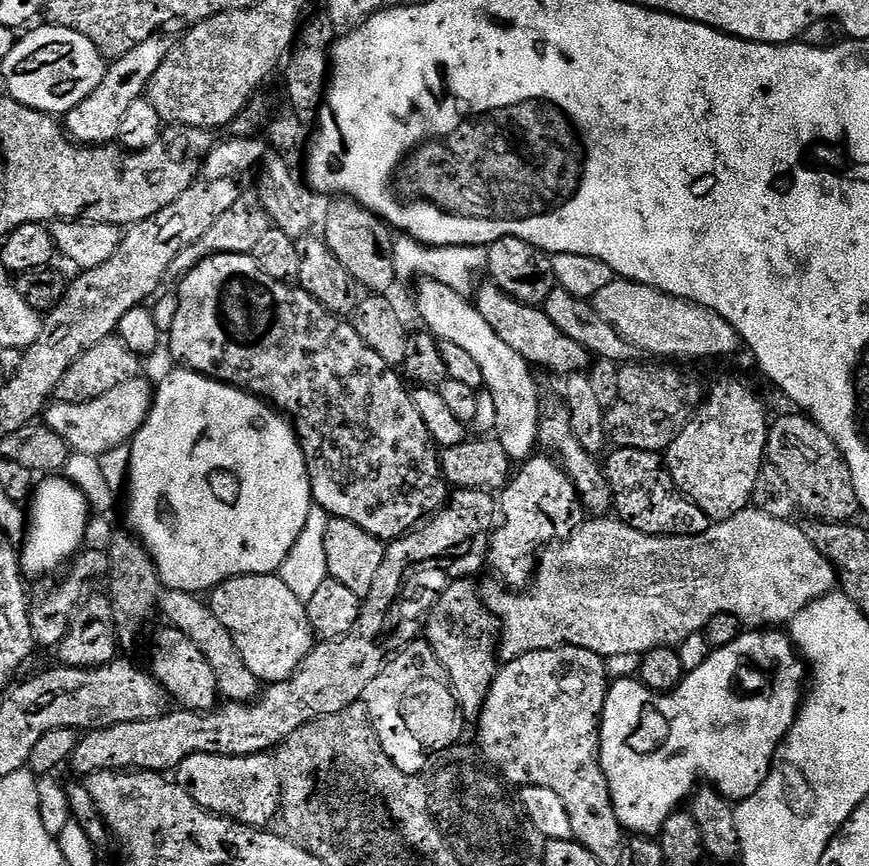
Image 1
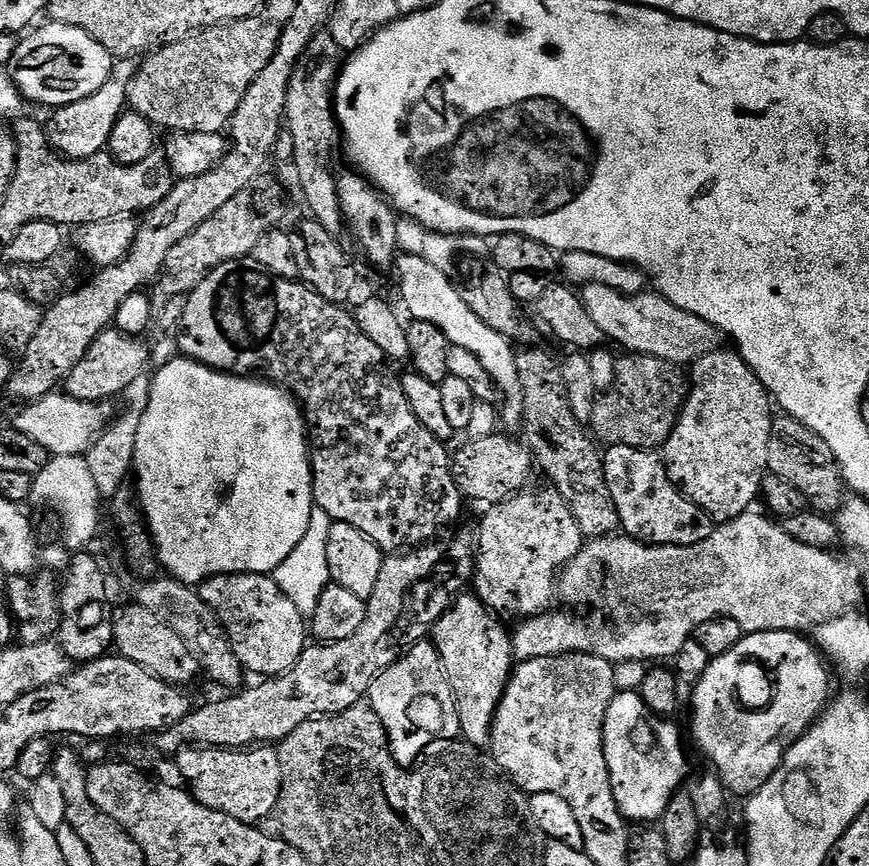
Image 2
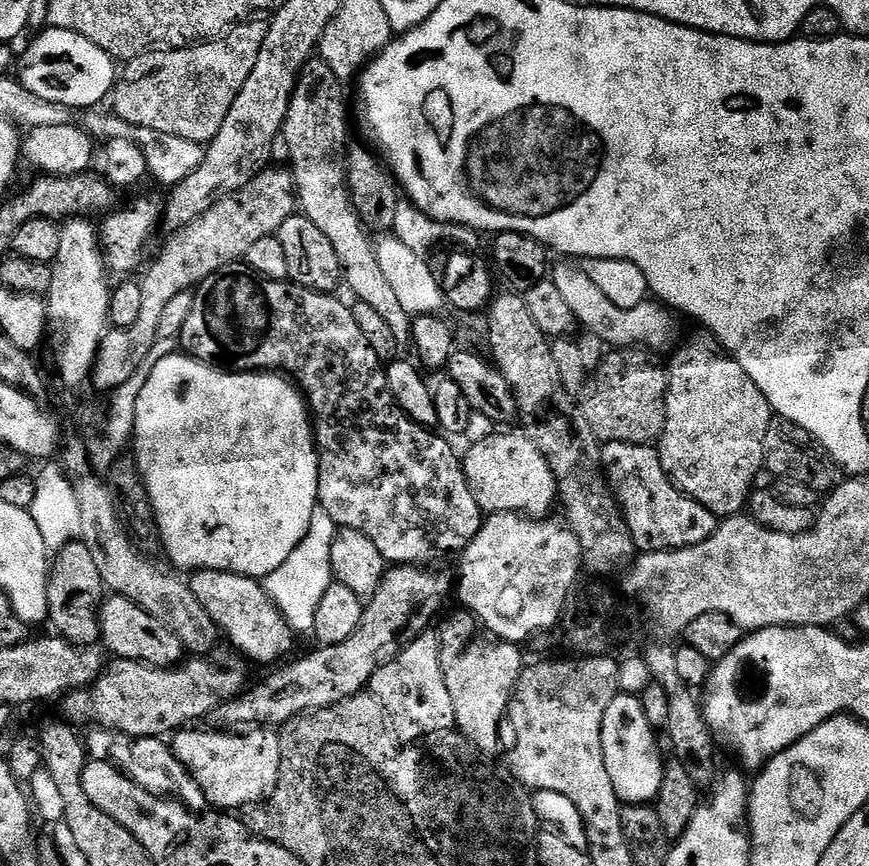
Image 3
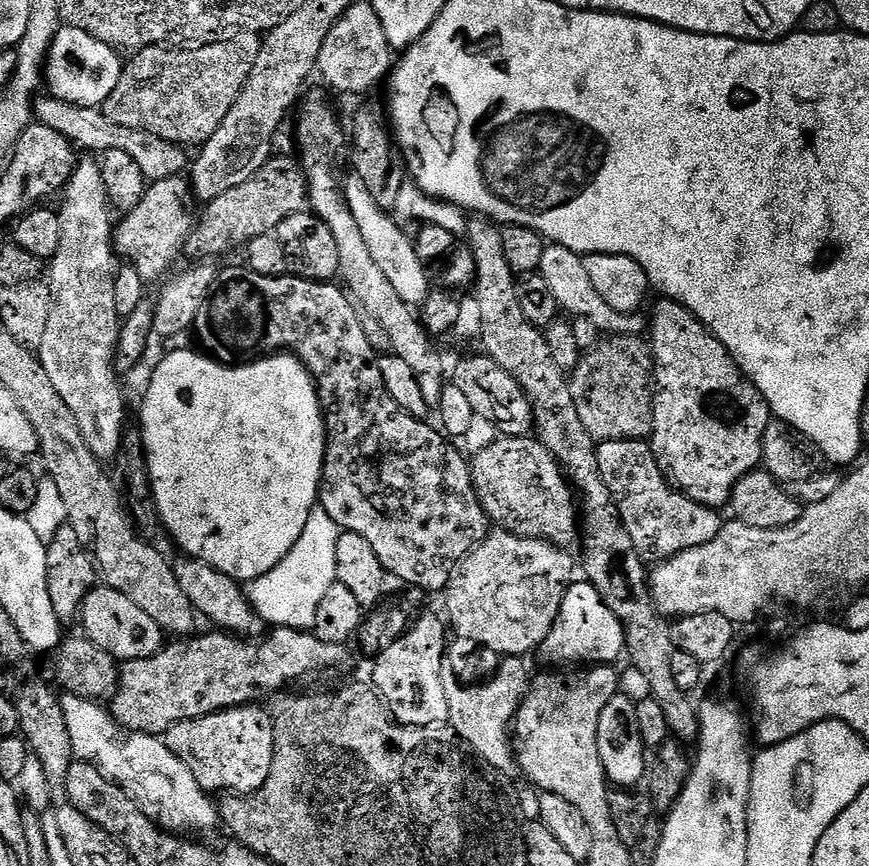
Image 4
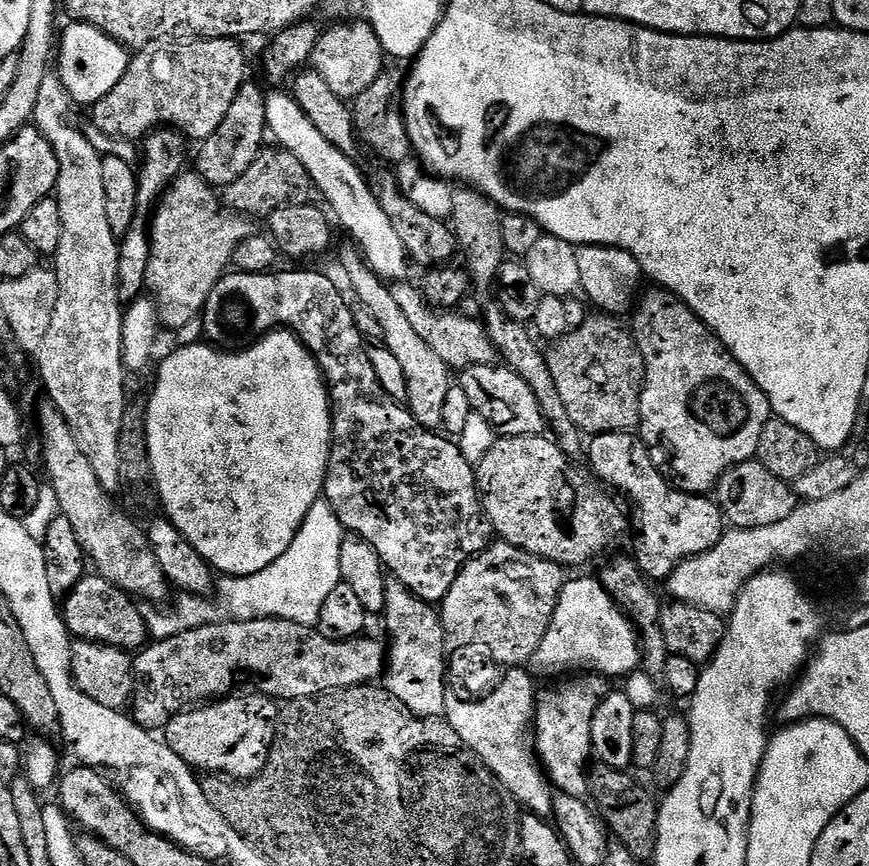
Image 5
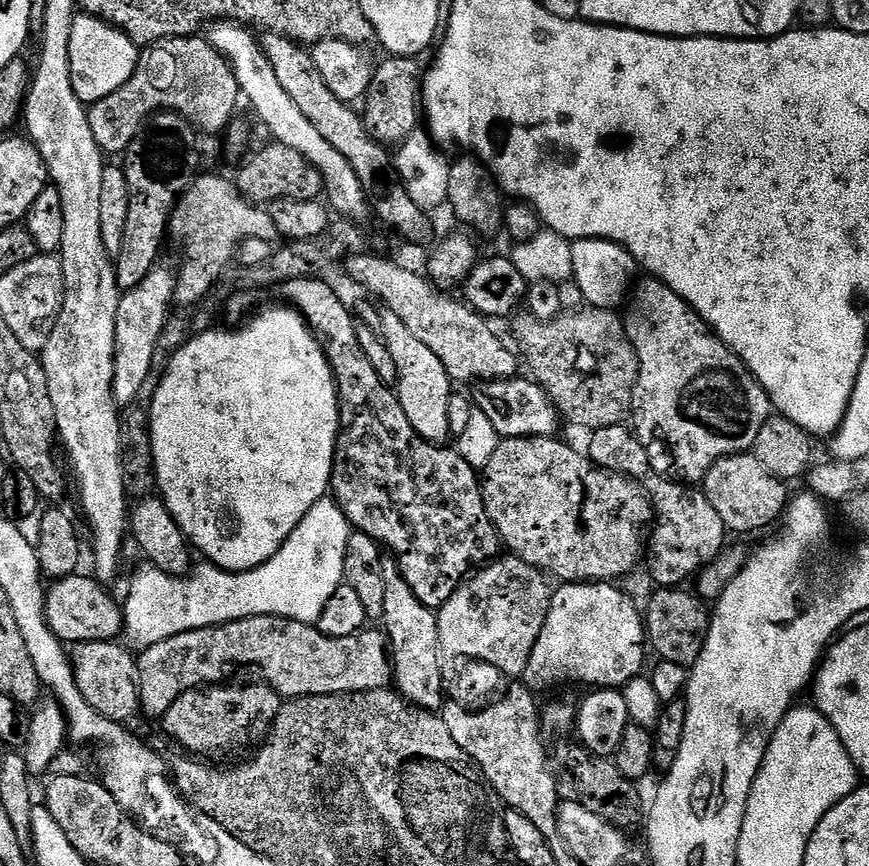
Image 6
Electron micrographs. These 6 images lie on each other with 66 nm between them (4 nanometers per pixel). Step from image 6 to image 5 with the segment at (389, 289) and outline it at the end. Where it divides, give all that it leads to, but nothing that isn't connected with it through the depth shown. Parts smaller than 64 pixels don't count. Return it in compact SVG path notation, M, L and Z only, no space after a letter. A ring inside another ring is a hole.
M400 282L391 289L394 302L398 302L402 314L406 314L410 326L414 326L418 338L446 362L450 370L463 370L470 366L482 366L483 364L495 364L498 360L498 353L494 342L488 336L488 330L479 319L471 320L468 316L459 316L461 313L456 310L441 310L431 308L426 302L423 291L419 287L411 288L411 283Z

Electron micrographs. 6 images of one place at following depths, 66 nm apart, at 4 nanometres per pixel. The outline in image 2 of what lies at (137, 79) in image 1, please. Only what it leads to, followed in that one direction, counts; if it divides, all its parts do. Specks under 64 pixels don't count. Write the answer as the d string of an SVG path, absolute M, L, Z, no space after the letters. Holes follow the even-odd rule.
M117 59L113 63L112 72L106 78L106 82L93 96L87 96L64 108L55 109L51 113L52 117L49 118L48 124L46 123L48 142L61 157L70 160L85 160L107 149L108 139L118 118L124 115L128 108L128 91L137 69L138 64L135 59Z

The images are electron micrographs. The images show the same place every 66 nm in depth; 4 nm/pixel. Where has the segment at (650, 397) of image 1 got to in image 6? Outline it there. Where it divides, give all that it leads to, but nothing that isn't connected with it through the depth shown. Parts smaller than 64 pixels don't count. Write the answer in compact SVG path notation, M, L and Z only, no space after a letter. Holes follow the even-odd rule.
M585 306L580 311L565 312L555 320L527 319L516 328L523 363L524 360L528 363L532 371L529 372L531 379L548 393L561 417L567 423L569 420L587 430L624 424L632 414L634 386L638 382L638 354L626 334L623 319L615 311L591 306Z

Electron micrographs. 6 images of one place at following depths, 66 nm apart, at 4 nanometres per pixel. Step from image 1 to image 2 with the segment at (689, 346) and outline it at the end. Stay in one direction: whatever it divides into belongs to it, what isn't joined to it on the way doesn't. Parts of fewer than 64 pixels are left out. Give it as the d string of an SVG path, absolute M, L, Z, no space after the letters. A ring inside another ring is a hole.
M585 284L582 288L584 313L598 326L605 338L624 347L623 351L638 356L662 358L668 364L691 365L692 361L718 350L722 333L710 322L678 310L674 302L655 290L645 290L636 296L625 296L610 286Z

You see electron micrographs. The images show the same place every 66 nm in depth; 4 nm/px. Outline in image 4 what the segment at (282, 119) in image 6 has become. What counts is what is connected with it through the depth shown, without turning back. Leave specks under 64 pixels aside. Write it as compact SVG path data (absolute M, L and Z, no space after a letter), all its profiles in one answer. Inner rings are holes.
M355 174L349 177L349 180L345 179L342 184L344 201L350 206L350 214L354 214L354 222L358 222L358 230L362 230L362 239L366 241L374 262L378 262L382 274L386 274L394 290L398 290L398 298L413 306L423 305L430 291L430 277L422 262L418 262L415 243L385 209L377 206L370 190L366 190L366 182L362 182L362 178Z

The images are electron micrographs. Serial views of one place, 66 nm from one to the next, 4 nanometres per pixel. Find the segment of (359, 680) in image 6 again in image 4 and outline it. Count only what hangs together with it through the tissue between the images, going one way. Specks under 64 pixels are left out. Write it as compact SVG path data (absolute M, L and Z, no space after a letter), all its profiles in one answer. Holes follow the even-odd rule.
M273 627L272 632L259 638L244 639L223 630L208 630L205 636L193 635L169 643L163 652L142 658L123 661L118 672L118 687L110 700L112 719L128 732L163 737L170 726L194 718L209 716L212 712L225 712L227 708L242 708L245 704L264 702L267 696L283 690L287 684L296 684L315 672L328 672L340 668L348 660L348 648L342 644L322 642L311 631L298 628Z

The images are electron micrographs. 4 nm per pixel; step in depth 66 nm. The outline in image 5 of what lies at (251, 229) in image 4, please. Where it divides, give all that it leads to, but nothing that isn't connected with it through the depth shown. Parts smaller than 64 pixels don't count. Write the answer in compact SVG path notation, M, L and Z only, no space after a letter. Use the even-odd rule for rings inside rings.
M279 146L265 147L250 162L250 170L238 178L238 182L228 185L222 192L222 203L225 209L238 212L249 218L267 218L274 210L282 206L302 206L313 199L314 189L310 174L306 174L306 166L294 158L285 148Z

